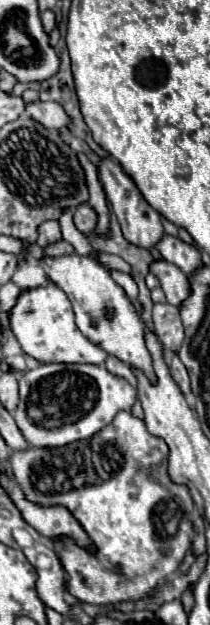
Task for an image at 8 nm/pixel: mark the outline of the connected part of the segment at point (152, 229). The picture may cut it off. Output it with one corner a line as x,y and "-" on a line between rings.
111,158
101,160
101,164
99,164
99,176
101,176
101,182
103,182
105,194
107,194
109,202
111,202
113,214
117,216
117,220
119,220
119,224
121,224
123,236
125,236
129,242
133,242
133,244
137,244
137,246
141,246
141,248
151,248
151,246
155,246
155,242
163,236
161,214
143,200
139,188
133,184
133,180
121,170
121,166
119,166
115,160
111,160

